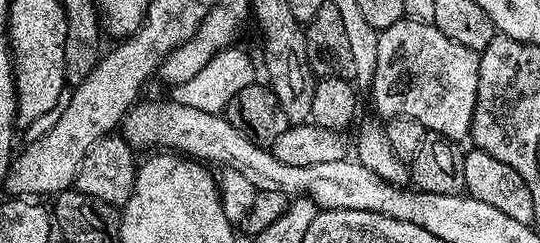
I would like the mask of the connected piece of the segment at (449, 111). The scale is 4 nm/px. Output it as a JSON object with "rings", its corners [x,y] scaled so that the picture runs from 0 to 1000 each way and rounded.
{"rings":[[[746,70],[707,128],[696,300],[685,354],[706,486],[756,477],[835,580],[869,551],[887,350],[887,222],[844,185],[798,95]]]}

